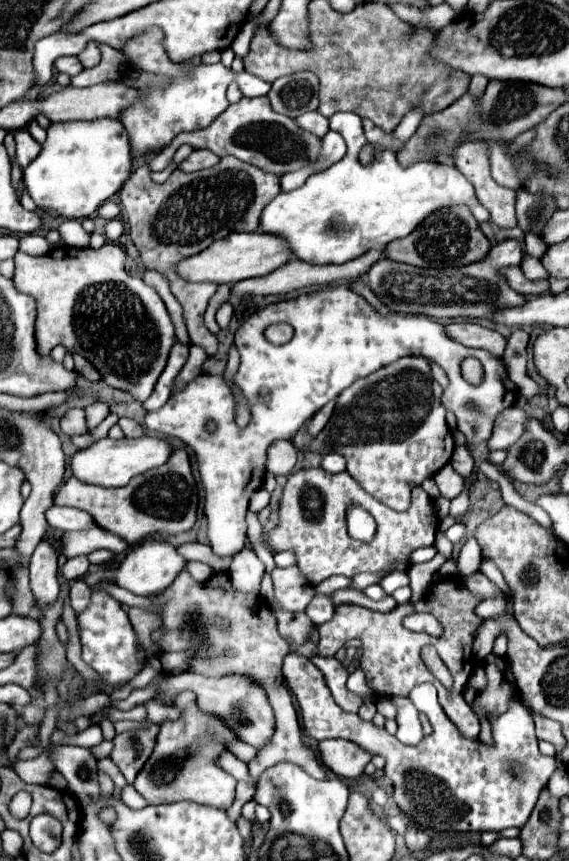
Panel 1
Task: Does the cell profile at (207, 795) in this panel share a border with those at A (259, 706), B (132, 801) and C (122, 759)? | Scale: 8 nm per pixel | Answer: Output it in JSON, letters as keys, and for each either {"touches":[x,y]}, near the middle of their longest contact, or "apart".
{"A":{"touches":[205,713]},"B":{"touches":[140,794]},"C":{"touches":[150,755]}}

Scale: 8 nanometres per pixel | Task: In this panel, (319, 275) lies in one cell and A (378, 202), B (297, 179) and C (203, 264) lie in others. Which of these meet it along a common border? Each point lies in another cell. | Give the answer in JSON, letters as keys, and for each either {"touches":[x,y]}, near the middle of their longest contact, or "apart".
{"A":{"touches":[335,263]},"B":"apart","C":{"touches":[264,274]}}

